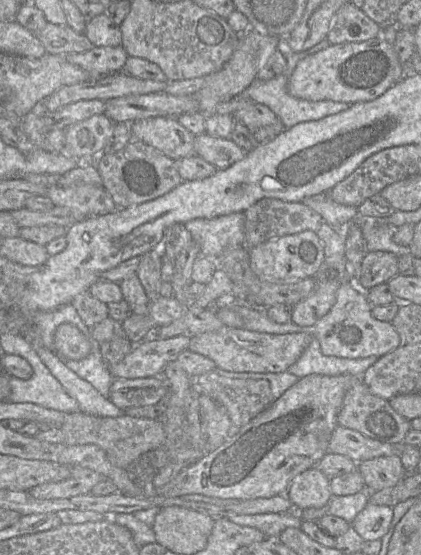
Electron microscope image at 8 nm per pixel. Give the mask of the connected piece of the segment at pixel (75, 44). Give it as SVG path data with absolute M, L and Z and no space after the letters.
M47 22L43 29L32 33L40 40L47 54L78 54L95 47L85 33L77 33L67 24L55 25Z

